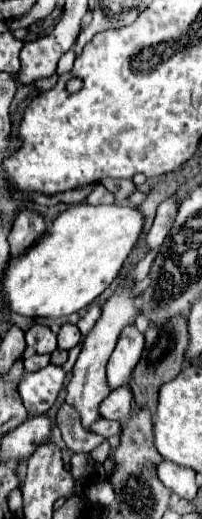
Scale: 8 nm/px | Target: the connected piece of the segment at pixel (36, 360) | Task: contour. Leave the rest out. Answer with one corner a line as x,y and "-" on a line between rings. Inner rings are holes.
26,353
24,355
24,369
26,371
38,371
46,365
50,365
50,355
38,355
38,353

